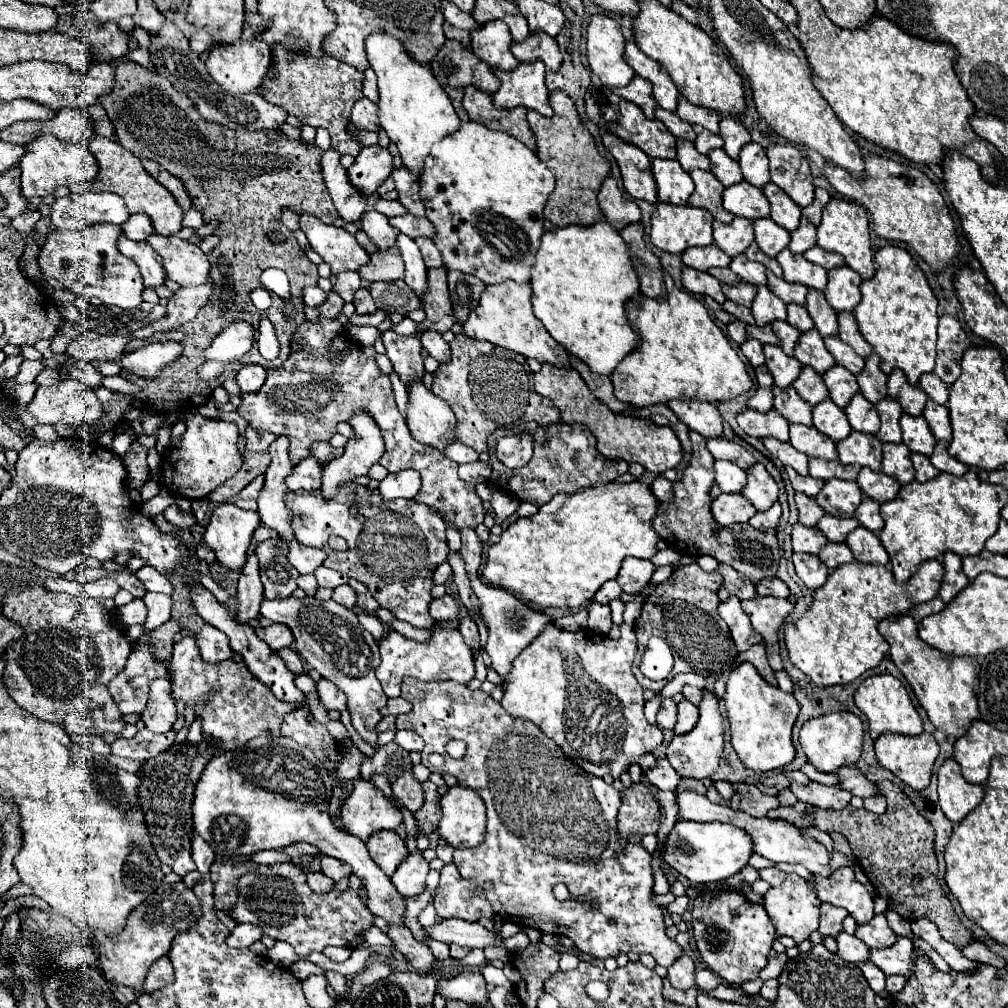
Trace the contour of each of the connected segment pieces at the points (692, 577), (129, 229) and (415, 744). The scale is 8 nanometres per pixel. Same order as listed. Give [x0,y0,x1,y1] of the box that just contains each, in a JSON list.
[[634,562,738,692],[122,212,154,240],[394,732,424,750]]

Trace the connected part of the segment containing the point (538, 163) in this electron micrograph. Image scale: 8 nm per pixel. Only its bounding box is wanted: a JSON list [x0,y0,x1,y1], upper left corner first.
[420,120,554,284]

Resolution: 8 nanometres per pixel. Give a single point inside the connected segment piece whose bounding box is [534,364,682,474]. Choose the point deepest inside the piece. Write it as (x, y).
(656, 447)

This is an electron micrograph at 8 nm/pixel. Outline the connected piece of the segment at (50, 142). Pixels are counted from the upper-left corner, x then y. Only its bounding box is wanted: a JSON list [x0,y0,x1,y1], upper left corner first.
[20,136,98,198]

